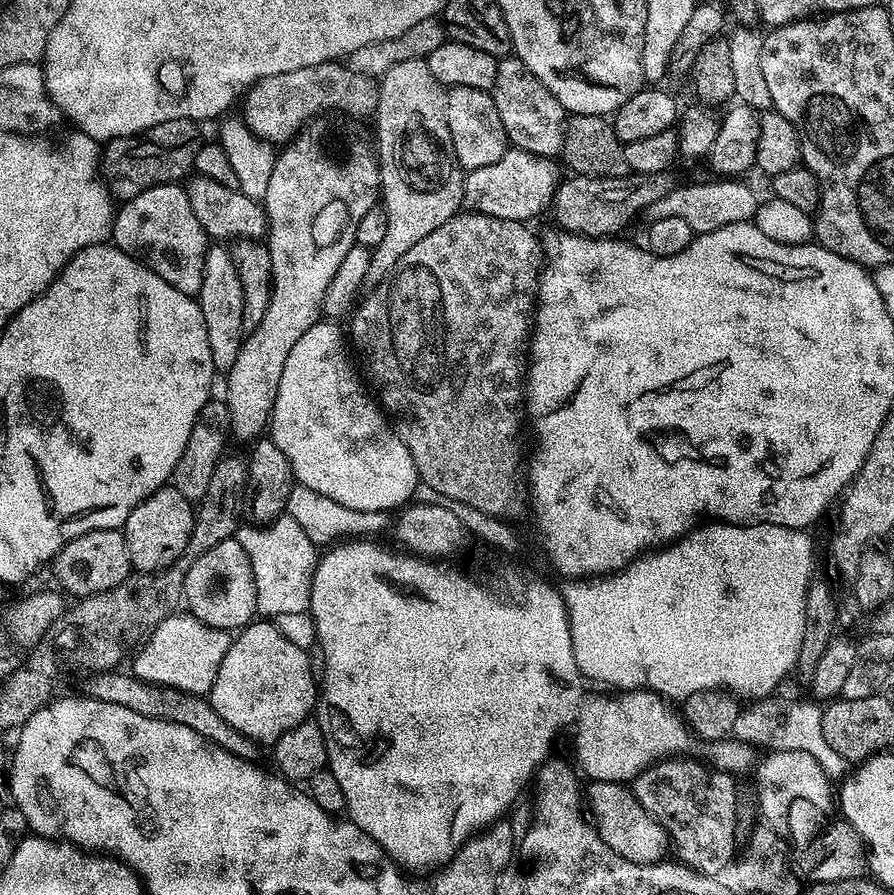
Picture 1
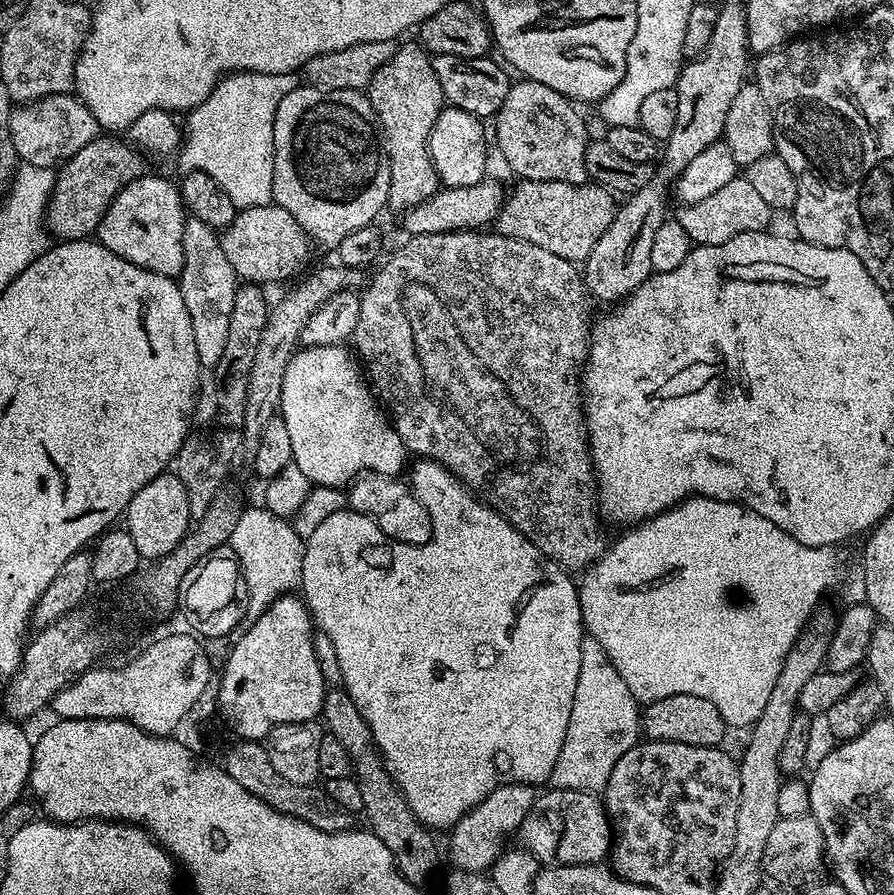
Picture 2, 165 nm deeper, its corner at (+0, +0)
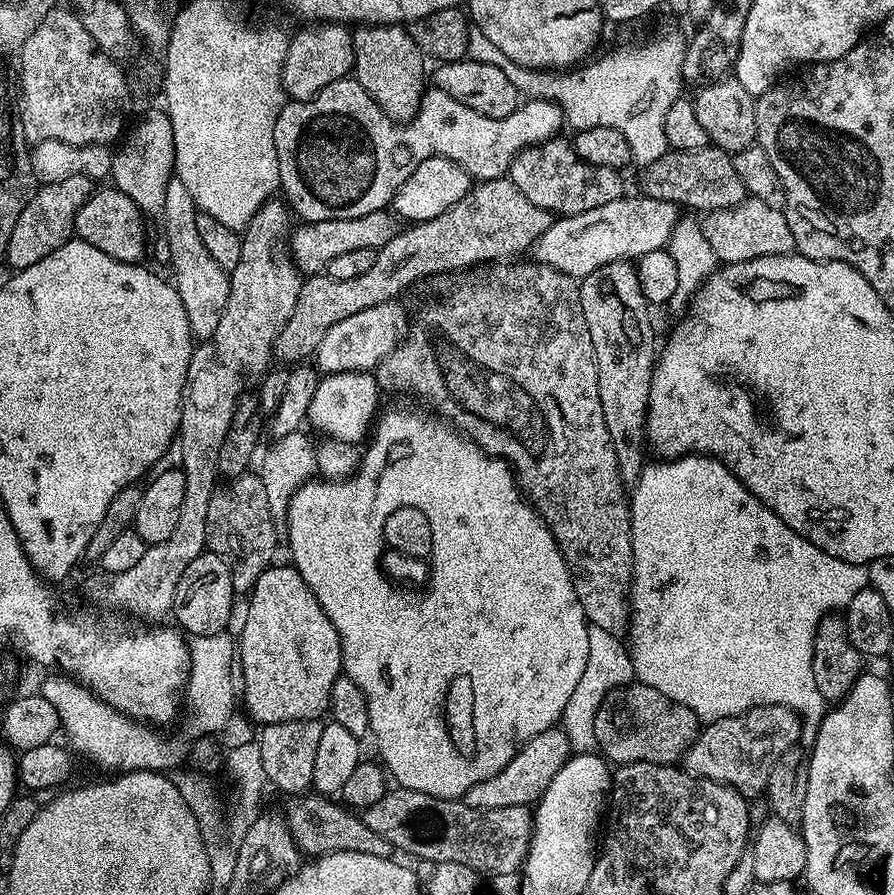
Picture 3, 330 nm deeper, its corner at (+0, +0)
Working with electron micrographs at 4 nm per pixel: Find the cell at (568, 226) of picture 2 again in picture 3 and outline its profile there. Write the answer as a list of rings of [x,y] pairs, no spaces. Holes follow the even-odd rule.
[[[511,178],[485,180],[473,186],[465,196],[450,210],[438,214],[438,218],[430,218],[413,223],[405,230],[397,231],[394,238],[386,246],[377,249],[374,265],[370,270],[354,279],[330,278],[327,273],[309,275],[300,285],[298,302],[294,302],[294,314],[282,326],[278,338],[272,343],[273,357],[281,365],[295,366],[307,361],[315,353],[317,346],[326,338],[326,330],[334,326],[334,322],[342,322],[342,318],[350,318],[350,314],[359,314],[361,310],[370,310],[370,306],[386,304],[397,299],[403,288],[411,286],[415,280],[424,280],[427,276],[436,276],[439,272],[456,272],[459,268],[472,268],[475,264],[484,264],[487,260],[504,262],[507,256],[516,256],[535,245],[542,234],[551,226],[554,217],[542,206],[534,206],[518,186],[514,186]]]

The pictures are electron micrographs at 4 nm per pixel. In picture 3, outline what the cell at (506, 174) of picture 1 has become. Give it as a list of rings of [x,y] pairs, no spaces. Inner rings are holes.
[[[381,210],[362,214],[362,218],[314,220],[301,223],[299,226],[301,228],[296,226],[291,229],[292,260],[301,273],[315,274],[327,270],[330,262],[334,262],[334,258],[339,258],[341,254],[347,254],[354,250],[377,250],[386,246],[397,234],[398,220],[391,211]]]

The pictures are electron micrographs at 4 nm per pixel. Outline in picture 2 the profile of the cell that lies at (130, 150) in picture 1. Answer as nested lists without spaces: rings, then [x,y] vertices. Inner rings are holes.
[[[101,134],[82,146],[82,150],[59,169],[46,213],[46,227],[57,241],[89,239],[102,222],[112,199],[127,184],[145,175],[145,157],[131,143],[121,140],[112,134]]]

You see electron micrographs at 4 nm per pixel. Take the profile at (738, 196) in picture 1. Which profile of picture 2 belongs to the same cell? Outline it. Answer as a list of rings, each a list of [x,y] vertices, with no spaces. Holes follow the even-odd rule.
[[[737,178],[726,182],[726,186],[714,190],[708,198],[702,198],[702,202],[685,204],[679,209],[678,219],[682,230],[691,238],[693,245],[709,244],[718,246],[722,242],[730,242],[738,234],[747,232],[763,232],[774,216],[773,209],[766,206],[766,202],[750,186],[747,178]]]

